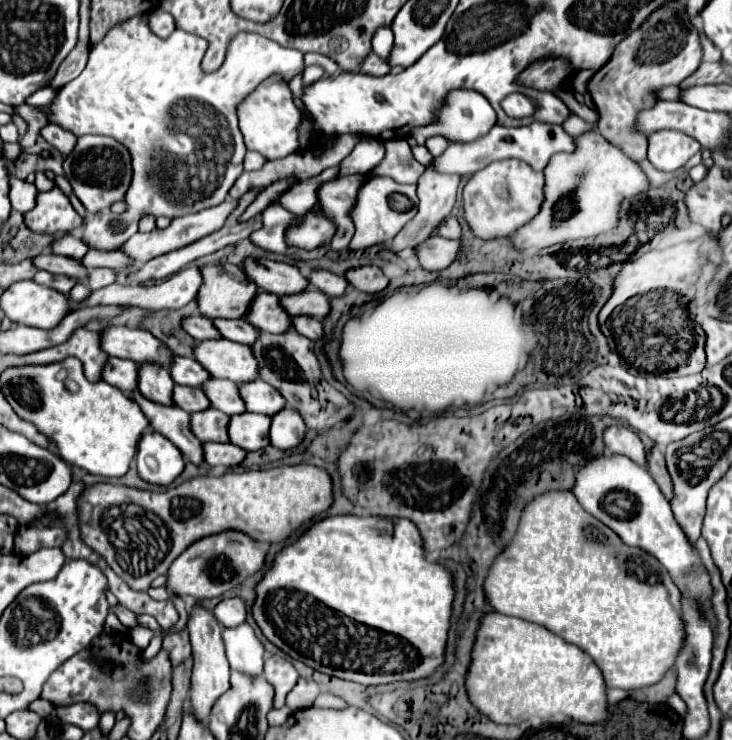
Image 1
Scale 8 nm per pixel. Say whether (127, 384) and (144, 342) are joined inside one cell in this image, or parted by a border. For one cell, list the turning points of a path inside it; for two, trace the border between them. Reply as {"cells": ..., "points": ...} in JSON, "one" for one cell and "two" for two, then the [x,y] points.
{"cells":"two","points":[[108,356],[118,357],[121,359],[130,359],[130,362],[135,362],[138,364]]}

